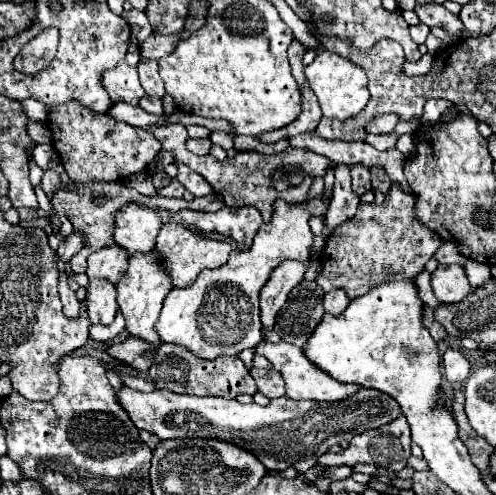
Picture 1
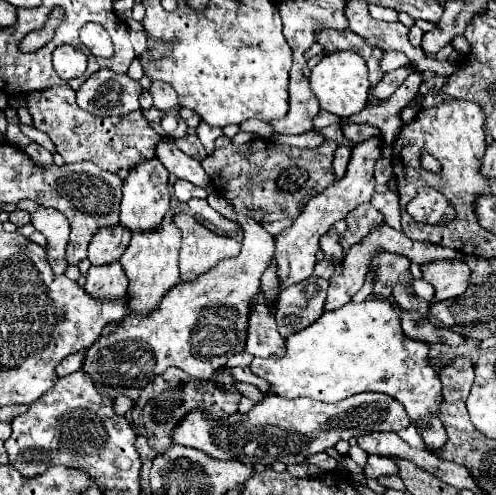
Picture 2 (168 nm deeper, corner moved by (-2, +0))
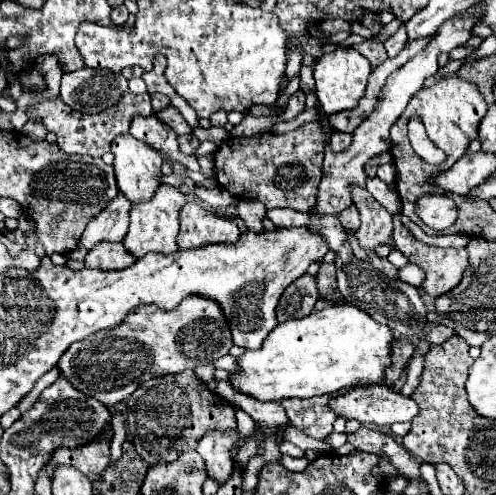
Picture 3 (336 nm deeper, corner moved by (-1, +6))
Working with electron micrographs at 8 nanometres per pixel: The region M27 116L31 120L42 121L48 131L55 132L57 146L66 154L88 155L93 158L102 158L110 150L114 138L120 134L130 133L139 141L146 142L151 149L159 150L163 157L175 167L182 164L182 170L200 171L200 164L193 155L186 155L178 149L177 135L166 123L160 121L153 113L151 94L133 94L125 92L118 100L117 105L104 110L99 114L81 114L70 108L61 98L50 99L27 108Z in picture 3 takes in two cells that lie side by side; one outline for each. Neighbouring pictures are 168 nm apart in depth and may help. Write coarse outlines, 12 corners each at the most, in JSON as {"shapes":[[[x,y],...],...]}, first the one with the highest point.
{"shapes":[[[125,92],[99,114],[61,98],[27,108],[66,154],[102,158],[133,118],[153,114],[151,94]],[[153,114],[133,118],[129,133],[182,170],[200,171],[178,149],[177,135]]]}

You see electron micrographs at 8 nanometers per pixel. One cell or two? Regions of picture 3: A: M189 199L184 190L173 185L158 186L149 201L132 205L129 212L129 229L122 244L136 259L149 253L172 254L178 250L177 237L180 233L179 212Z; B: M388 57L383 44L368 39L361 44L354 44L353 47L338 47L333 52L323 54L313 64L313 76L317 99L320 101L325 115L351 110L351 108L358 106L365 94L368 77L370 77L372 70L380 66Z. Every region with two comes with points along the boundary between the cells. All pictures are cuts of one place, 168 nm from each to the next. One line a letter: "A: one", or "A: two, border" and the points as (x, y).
A: one
B: two, border (353, 47), (366, 58), (372, 69)

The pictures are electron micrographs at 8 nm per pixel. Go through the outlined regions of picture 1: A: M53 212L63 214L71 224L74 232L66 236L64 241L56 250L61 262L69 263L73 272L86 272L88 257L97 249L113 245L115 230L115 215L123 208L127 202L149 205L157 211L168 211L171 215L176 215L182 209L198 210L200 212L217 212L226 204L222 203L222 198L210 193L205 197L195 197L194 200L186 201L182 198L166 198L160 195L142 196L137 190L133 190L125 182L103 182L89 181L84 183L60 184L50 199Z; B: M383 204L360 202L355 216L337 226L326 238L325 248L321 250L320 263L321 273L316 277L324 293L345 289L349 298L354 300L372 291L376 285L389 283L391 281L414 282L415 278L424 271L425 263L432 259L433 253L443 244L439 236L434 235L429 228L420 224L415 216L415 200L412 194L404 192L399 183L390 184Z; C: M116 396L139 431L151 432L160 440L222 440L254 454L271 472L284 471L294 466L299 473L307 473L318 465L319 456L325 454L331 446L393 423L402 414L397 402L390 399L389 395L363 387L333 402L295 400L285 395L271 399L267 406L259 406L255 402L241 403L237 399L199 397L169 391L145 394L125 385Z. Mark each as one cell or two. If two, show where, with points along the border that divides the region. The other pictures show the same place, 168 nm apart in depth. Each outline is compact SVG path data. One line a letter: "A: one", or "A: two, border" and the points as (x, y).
A: two, border (75, 231), (83, 237), (83, 243), (70, 258), (70, 261)
B: one
C: one

